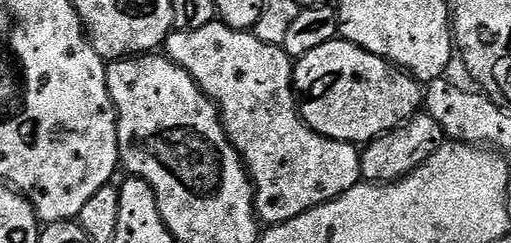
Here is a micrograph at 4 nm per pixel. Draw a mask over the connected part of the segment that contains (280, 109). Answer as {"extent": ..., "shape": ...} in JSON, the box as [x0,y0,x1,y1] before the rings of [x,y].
{"extent":[163,19,362,226],"shape":[[[214,19],[207,27],[199,27],[198,29],[177,29],[170,33],[165,39],[163,49],[169,60],[174,61],[179,67],[183,67],[183,71],[187,71],[191,75],[191,79],[197,81],[198,87],[200,87],[200,89],[213,100],[214,105],[217,106],[217,112],[221,114],[221,122],[225,128],[225,134],[229,136],[230,143],[236,147],[237,153],[240,155],[242,161],[245,162],[245,167],[249,171],[249,177],[253,181],[253,192],[257,202],[257,215],[266,226],[287,223],[291,219],[303,215],[308,209],[314,209],[323,203],[334,201],[339,195],[343,195],[347,191],[351,191],[356,185],[362,184],[361,149],[352,141],[336,141],[330,137],[319,135],[301,118],[299,97],[293,88],[292,82],[295,61],[294,58],[287,56],[282,46],[263,43],[263,39],[259,39],[251,31],[232,29],[231,26]]]}

